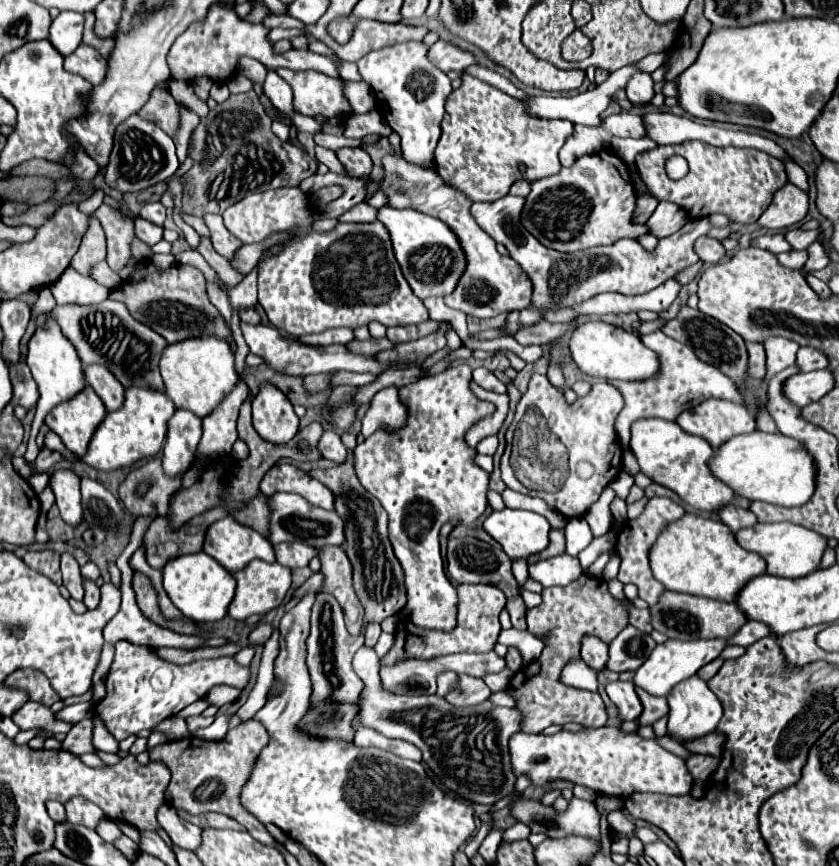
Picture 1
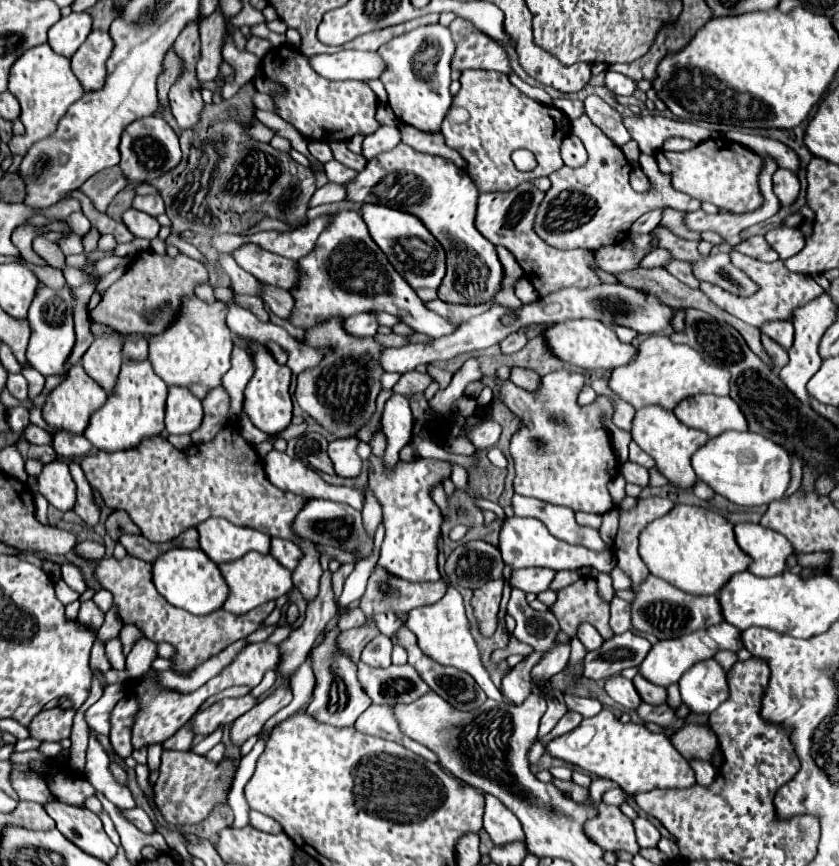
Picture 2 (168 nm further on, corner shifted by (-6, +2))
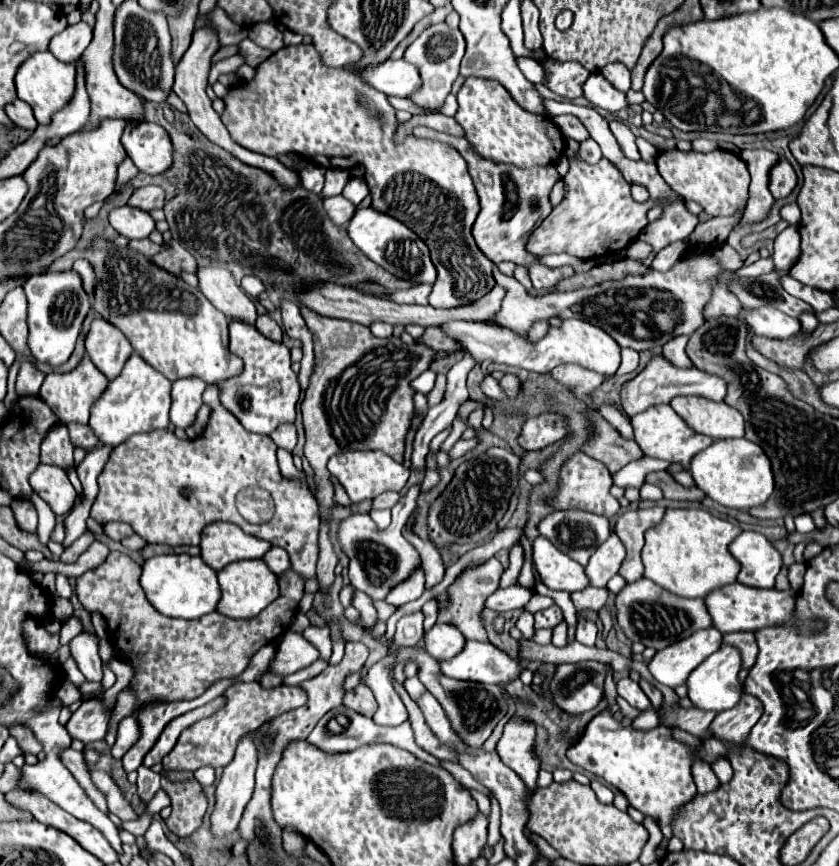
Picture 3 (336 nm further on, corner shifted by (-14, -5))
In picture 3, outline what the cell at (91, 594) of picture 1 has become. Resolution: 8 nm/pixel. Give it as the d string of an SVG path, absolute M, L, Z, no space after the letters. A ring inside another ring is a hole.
M78 634L72 638L70 652L88 682L102 680L102 660L98 656L98 638L94 634Z

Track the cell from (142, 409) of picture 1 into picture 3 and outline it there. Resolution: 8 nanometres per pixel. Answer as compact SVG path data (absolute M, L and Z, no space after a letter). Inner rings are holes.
M136 352L126 360L122 372L110 380L108 388L96 398L90 410L90 426L100 438L102 444L122 444L132 434L138 432L152 432L158 428L168 428L168 410L170 410L170 386L172 382L166 380L158 370L150 368Z

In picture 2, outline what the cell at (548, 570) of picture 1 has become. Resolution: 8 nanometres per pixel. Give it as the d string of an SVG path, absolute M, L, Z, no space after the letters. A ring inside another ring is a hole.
M526 567L516 571L510 577L510 585L522 589L524 593L540 593L546 591L550 587L550 583L554 581L556 571L548 569L548 567Z

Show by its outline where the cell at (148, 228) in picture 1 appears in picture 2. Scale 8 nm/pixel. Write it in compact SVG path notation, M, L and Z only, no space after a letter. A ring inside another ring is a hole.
M128 209L122 219L124 219L126 227L136 237L142 237L142 239L148 239L148 241L152 241L158 235L158 231L160 231L160 223L154 217L146 215L142 211L136 211L136 209Z

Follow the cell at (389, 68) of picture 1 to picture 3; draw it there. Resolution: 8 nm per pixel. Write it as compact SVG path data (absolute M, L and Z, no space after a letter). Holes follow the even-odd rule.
M446 22L440 24L432 24L428 26L412 44L410 48L404 52L404 60L412 62L418 66L420 76L422 76L422 88L418 90L418 94L412 96L412 102L424 106L424 108L440 108L446 100L446 96L450 94L450 88L454 84L454 80L460 74L460 60L464 56L464 36L460 30L452 30Z

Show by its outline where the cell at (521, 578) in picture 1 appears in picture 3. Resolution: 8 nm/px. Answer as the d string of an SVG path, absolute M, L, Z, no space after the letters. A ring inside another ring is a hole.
M523 610L515 626L520 630L524 639L531 641L535 630L533 614L530 614L530 612Z

